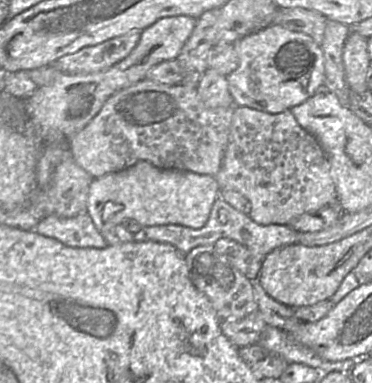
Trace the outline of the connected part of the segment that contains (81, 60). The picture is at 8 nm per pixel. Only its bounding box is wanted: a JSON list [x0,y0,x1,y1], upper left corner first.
[54,30,142,74]

